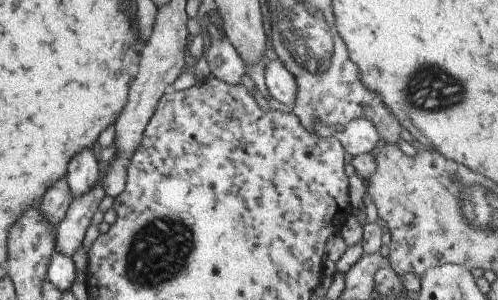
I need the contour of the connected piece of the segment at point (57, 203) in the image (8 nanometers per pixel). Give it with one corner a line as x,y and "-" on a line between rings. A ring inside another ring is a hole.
66,177
58,180
44,195
40,209
42,217
49,222
52,230
64,219
73,200

